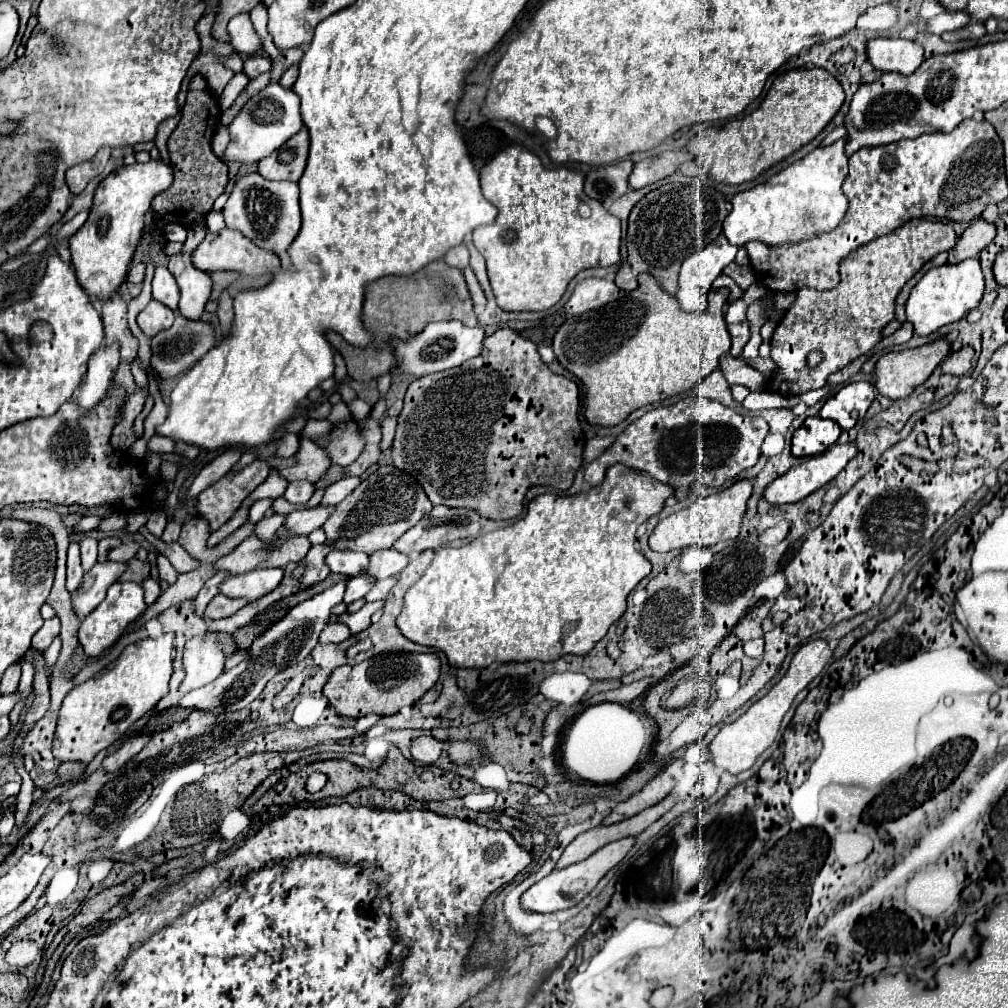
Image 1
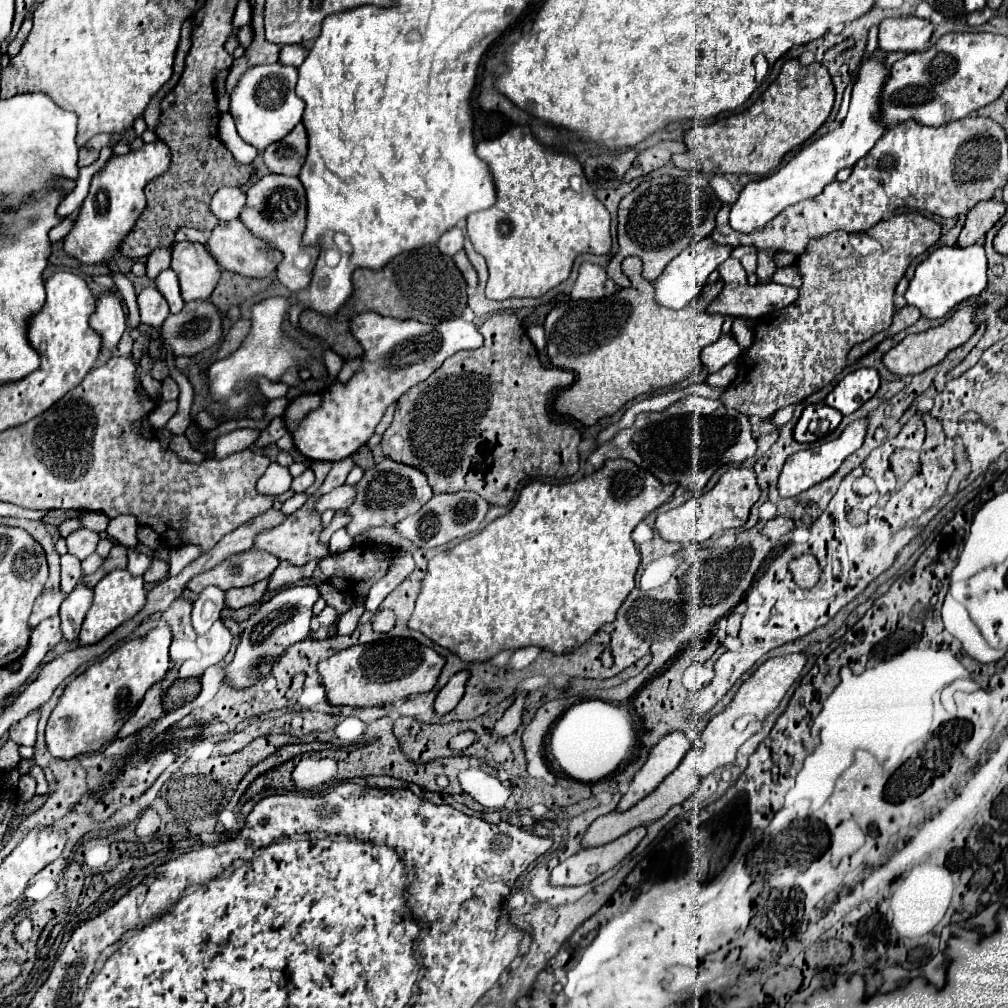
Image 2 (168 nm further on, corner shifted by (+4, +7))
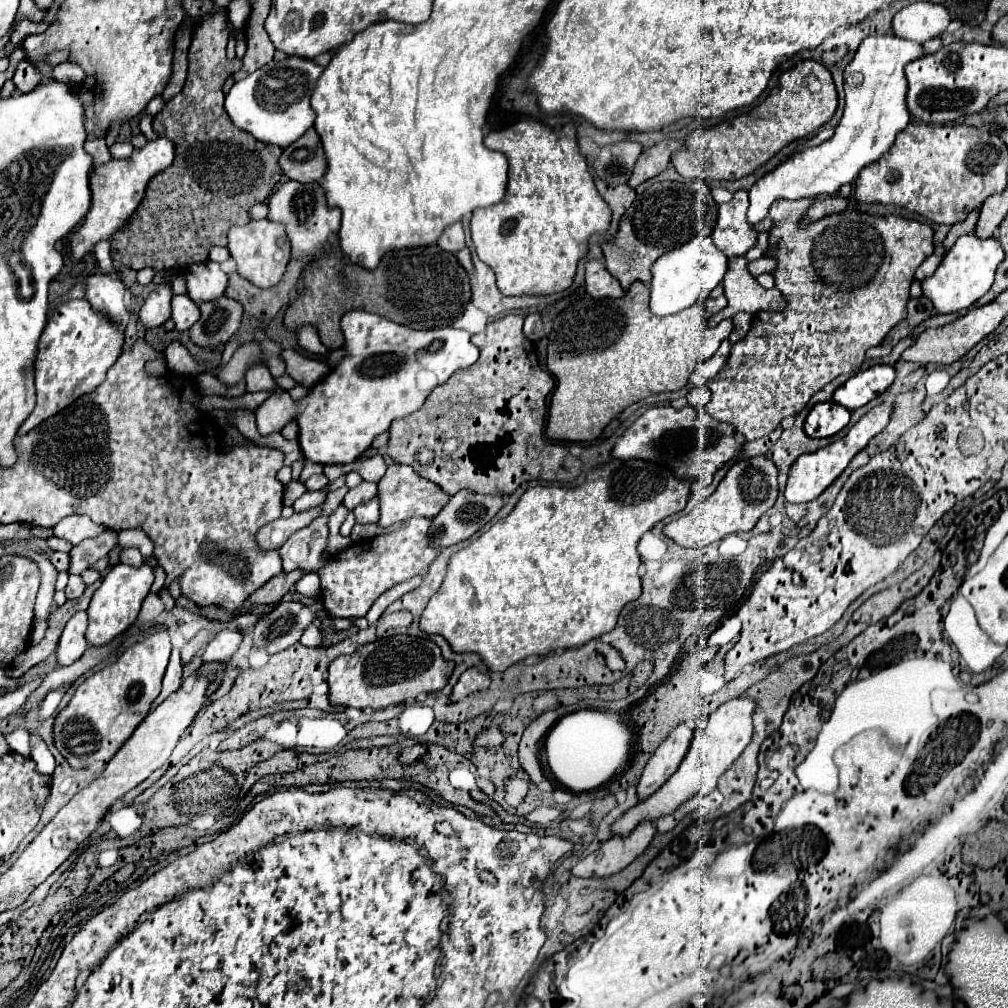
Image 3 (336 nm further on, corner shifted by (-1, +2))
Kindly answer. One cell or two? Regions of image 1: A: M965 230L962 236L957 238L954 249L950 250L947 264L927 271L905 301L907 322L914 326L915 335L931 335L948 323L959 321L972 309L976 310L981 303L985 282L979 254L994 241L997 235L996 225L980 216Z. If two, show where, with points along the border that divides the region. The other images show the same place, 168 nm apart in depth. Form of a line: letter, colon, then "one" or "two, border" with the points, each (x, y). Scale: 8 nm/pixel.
A: two, border (978, 256), (962, 260), (947, 264)

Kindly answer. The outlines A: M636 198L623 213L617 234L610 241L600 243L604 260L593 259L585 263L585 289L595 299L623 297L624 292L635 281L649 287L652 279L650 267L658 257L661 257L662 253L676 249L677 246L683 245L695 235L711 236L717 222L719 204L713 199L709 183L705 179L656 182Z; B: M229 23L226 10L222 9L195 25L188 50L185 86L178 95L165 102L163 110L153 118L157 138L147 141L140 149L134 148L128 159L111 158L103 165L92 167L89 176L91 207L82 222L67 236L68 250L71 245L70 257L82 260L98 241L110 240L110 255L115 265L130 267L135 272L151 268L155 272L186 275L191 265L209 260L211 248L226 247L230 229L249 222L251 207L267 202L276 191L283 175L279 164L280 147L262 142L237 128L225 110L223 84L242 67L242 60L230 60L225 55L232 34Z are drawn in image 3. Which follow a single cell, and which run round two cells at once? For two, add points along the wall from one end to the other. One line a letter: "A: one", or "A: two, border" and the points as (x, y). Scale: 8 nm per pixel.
A: two, border (604, 260), (604, 266), (617, 279), (624, 291)
B: two, border (157, 138), (164, 136), (172, 143), (172, 161), (149, 179), (140, 202), (110, 239)

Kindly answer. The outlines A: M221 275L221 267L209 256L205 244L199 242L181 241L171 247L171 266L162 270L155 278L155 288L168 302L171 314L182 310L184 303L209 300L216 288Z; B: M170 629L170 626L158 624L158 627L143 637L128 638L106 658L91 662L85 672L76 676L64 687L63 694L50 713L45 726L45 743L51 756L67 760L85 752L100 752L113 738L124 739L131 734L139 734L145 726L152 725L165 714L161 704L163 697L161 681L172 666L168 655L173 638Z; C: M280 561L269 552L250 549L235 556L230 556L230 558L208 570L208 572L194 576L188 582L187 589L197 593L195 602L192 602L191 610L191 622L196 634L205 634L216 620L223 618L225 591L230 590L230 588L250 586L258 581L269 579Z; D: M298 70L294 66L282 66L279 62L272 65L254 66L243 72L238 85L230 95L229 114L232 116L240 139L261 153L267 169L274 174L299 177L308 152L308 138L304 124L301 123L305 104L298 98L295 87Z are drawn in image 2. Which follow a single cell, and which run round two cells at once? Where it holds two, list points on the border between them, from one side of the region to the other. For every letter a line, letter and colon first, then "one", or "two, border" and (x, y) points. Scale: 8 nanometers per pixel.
A: two, border (169, 268), (177, 277), (180, 295), (185, 302)
B: two, border (160, 682), (158, 681), (143, 696), (139, 704), (119, 728), (117, 736)
C: two, border (224, 591), (217, 585), (211, 584), (197, 593)
D: two, border (300, 123), (297, 123), (280, 139), (270, 143), (261, 153)

